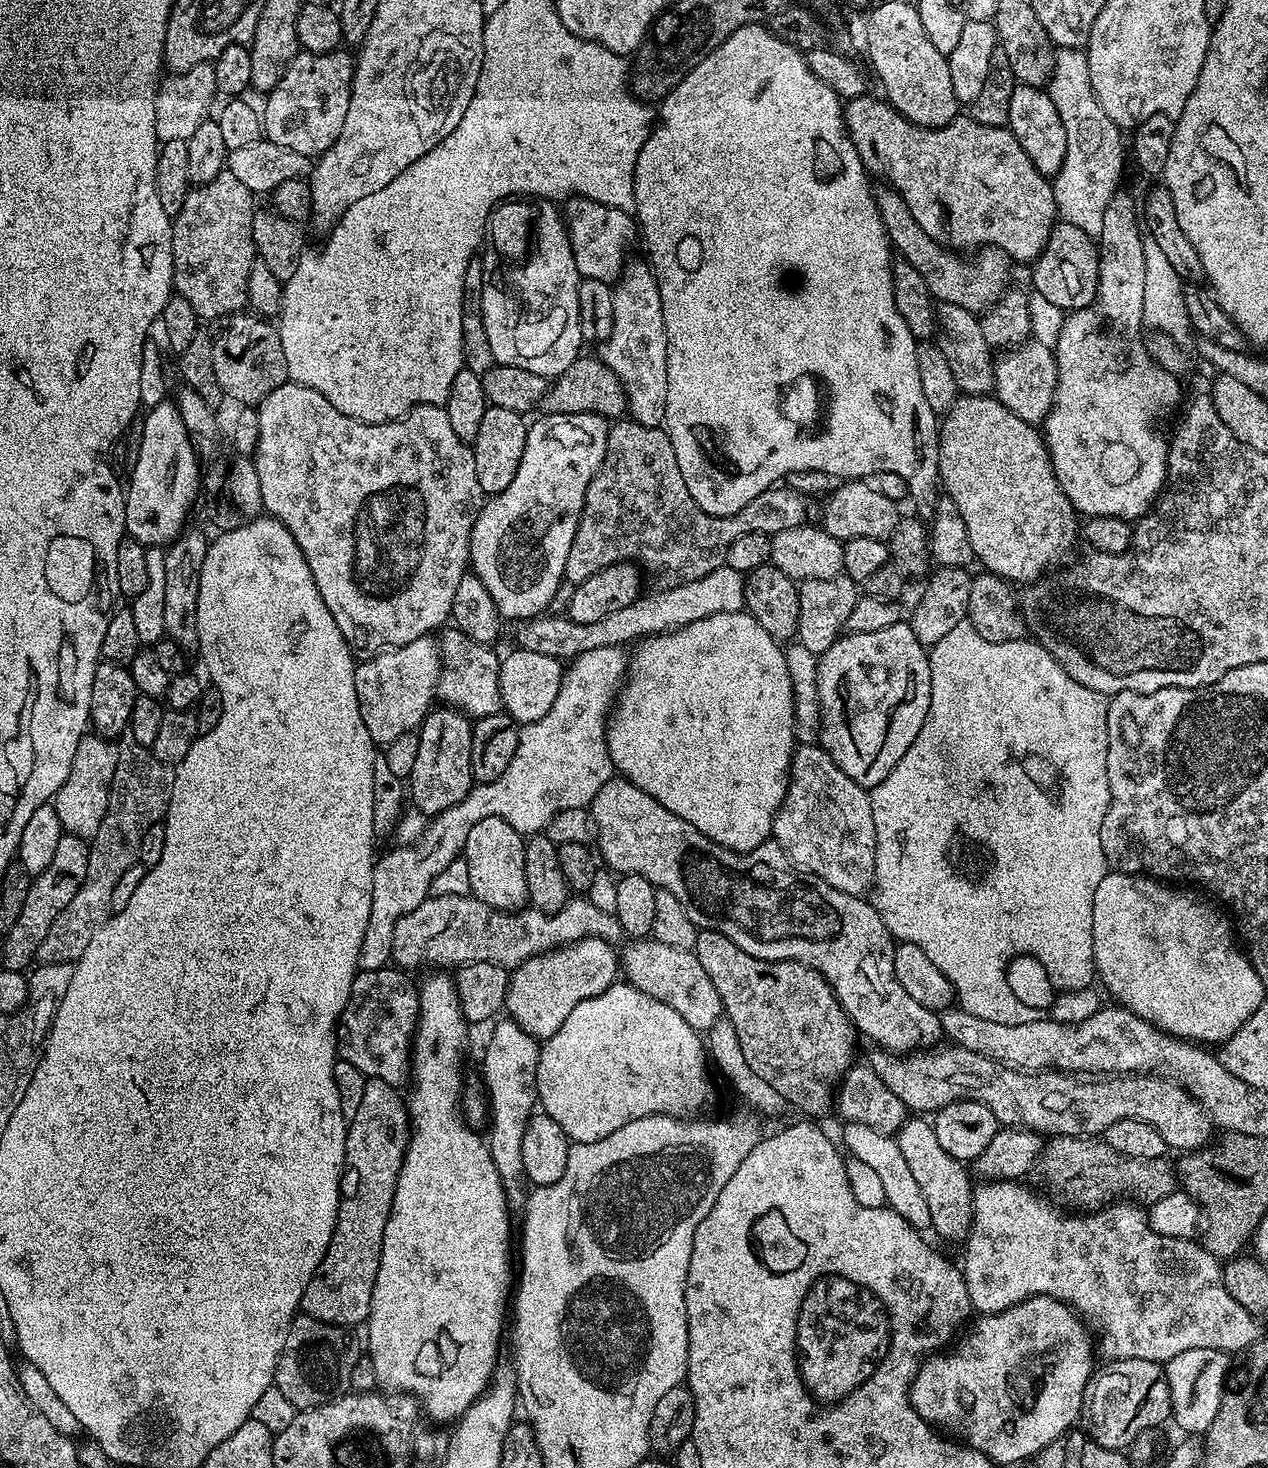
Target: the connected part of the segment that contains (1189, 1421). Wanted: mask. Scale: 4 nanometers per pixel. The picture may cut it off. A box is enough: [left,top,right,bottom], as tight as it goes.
[1163,1348,1230,1434]

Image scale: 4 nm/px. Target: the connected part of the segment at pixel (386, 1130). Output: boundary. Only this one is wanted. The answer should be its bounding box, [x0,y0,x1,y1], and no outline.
[300,1079,410,1326]

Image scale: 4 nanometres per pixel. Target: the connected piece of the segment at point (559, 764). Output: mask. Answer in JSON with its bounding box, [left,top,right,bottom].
[358,646,629,972]

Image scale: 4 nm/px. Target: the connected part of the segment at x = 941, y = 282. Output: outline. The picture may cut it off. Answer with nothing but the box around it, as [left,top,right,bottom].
[875,186,1013,314]

